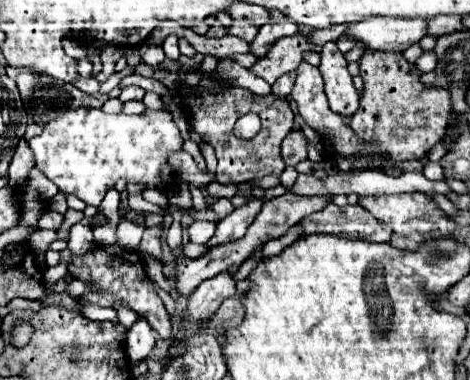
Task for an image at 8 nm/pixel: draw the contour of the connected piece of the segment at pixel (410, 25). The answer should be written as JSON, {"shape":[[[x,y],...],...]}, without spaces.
{"shape":[[[370,16],[362,22],[350,24],[344,34],[374,50],[404,52],[408,46],[426,36],[426,22],[426,18]]]}

